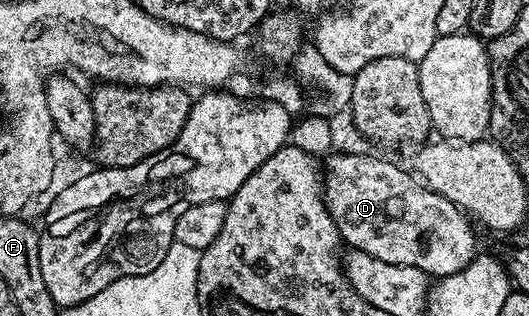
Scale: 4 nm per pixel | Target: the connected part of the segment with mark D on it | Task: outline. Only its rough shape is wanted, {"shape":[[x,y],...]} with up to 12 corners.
{"shape":[[375,155],[325,159],[348,248],[429,277],[476,258],[468,216]]}

